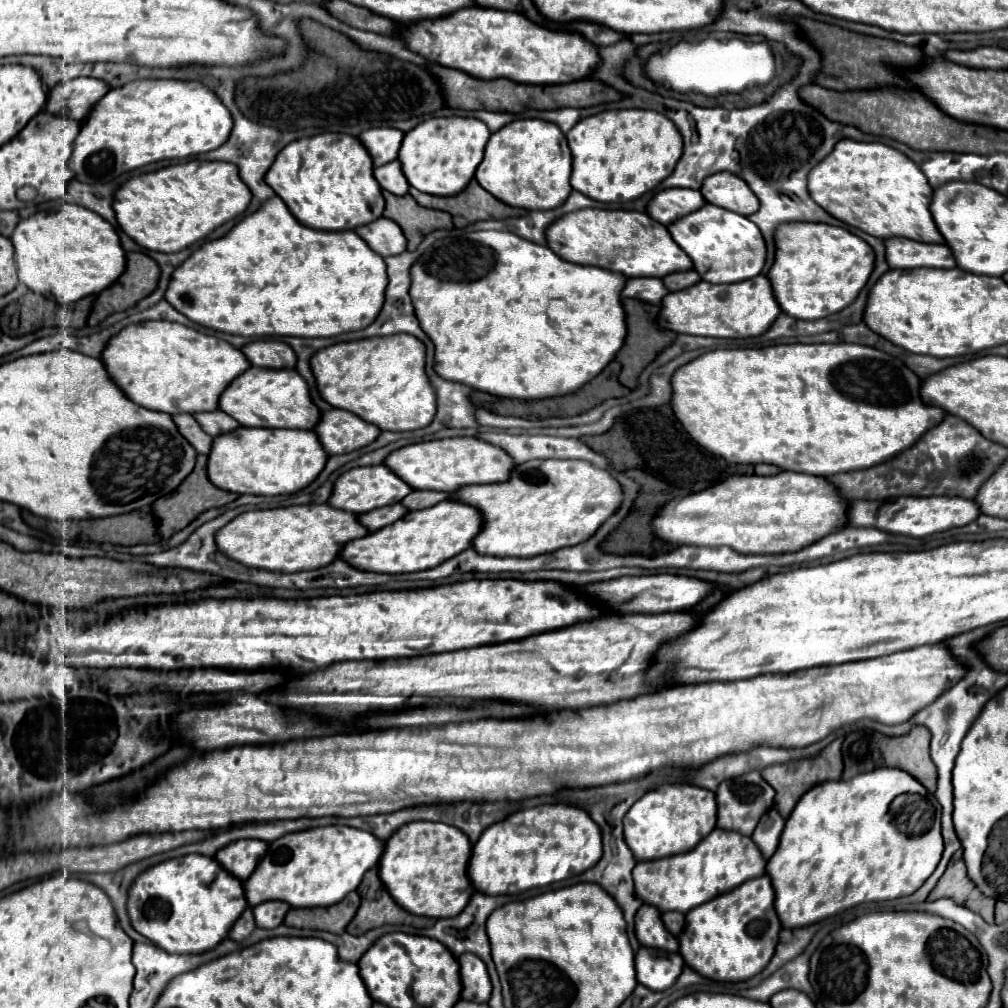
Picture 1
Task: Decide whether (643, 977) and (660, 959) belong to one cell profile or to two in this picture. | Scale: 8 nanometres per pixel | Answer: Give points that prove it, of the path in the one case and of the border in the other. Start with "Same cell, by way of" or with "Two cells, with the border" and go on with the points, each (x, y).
Same cell, by way of (655, 978)

